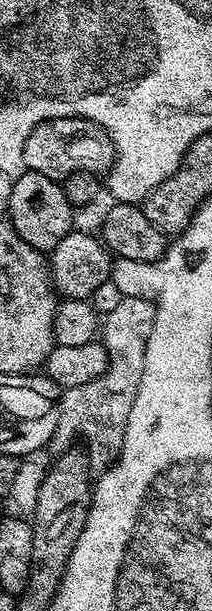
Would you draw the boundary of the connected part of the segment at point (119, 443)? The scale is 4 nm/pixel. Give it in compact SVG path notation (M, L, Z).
M123 296L112 311L105 313L100 341L106 346L109 365L96 379L61 394L56 431L50 436L49 444L55 454L66 452L77 437L82 437L86 459L93 470L104 471L117 462L124 447L128 415L132 415L132 403L136 403L136 391L144 371L144 351L148 347L148 335L152 335L154 306L154 302L145 297Z

